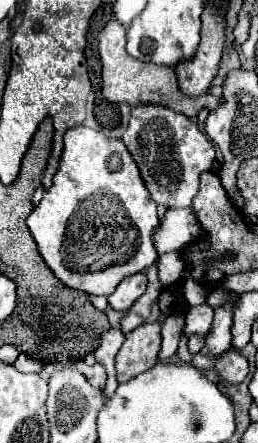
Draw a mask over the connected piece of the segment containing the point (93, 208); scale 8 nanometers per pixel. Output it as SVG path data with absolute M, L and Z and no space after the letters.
M73 127L65 133L65 149L63 149L63 155L61 155L61 163L59 163L59 169L53 177L53 185L51 189L45 193L45 197L41 199L41 203L31 211L31 215L27 217L27 225L29 225L29 231L39 247L39 253L41 257L45 259L45 263L49 265L49 269L67 285L67 287L73 287L73 289L79 289L79 291L85 291L85 293L93 293L93 295L111 295L115 291L115 287L121 283L121 279L129 277L129 275L135 275L135 273L141 273L143 269L151 267L155 261L157 261L157 251L151 243L151 231L157 227L157 205L151 203L151 195L145 187L145 181L141 179L141 173L137 169L137 163L131 159L125 143L121 139L109 139L105 137L103 133L91 129L91 127Z

